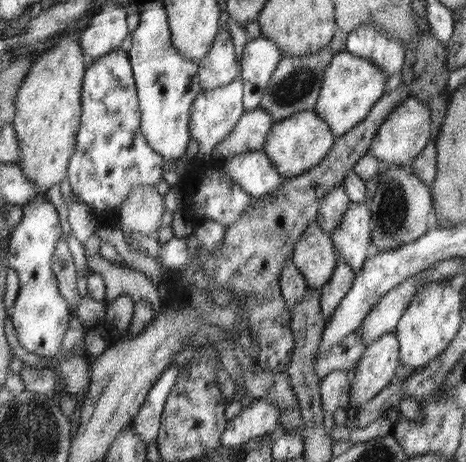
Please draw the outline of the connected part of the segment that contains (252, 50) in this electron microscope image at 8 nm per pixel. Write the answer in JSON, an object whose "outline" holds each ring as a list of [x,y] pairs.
{"outline":[[[259,36],[247,40],[242,52],[240,74],[245,81],[244,108],[247,111],[260,109],[264,93],[284,57],[280,47],[269,38]]]}

